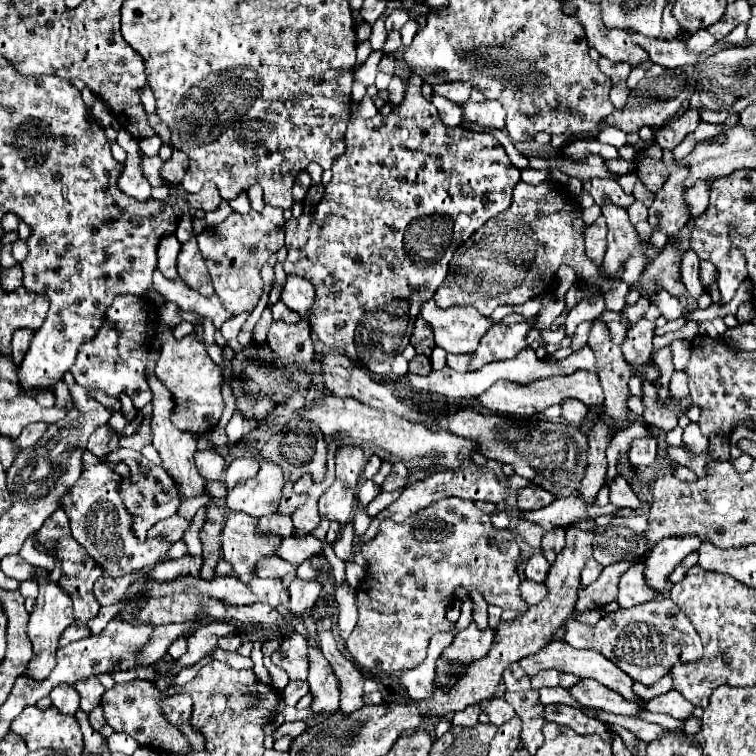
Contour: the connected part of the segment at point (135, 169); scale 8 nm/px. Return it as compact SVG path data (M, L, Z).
M120 129L118 131L118 139L116 143L126 151L126 163L124 163L124 171L122 177L118 179L118 187L136 199L148 199L150 197L150 183L142 173L142 151L138 147L138 141L134 141L134 137L128 135L128 131Z

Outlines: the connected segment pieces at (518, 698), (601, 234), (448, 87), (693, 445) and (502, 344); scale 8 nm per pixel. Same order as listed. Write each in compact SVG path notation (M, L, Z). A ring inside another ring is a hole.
M530 689L522 693L510 693L506 691L506 701L516 709L516 713L522 719L522 747L526 747L530 753L534 753L542 741L542 725L544 725L544 705L540 701L540 693Z
M598 217L596 223L588 225L584 229L584 245L586 245L586 257L596 265L601 267L604 261L604 253L606 253L606 221L604 217Z
M442 83L438 87L434 87L436 95L442 95L446 99L450 99L456 105L462 105L470 99L470 83Z
M690 423L690 425L684 429L682 441L692 449L692 453L706 453L706 449L708 449L708 441L706 441L706 437L700 433L698 423Z
M526 323L516 325L492 325L490 331L482 337L476 355L470 363L470 371L480 369L490 361L516 357L520 349L526 347L526 333L530 327Z

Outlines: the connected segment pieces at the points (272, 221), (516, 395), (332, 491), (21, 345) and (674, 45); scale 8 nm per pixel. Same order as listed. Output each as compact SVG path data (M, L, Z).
M266 205L262 211L250 211L246 215L232 211L220 225L208 227L198 235L198 249L210 271L214 291L222 299L224 307L234 315L252 311L262 295L264 281L260 277L260 269L268 257L284 245L282 211L282 207L272 205Z
M576 371L568 377L546 377L530 383L514 383L514 381L498 381L494 383L486 393L480 395L480 407L494 411L494 413L504 413L504 415L514 415L514 417L532 417L536 413L546 411L550 405L564 403L566 399L576 399L588 407L600 407L604 403L604 391L600 387L598 375L592 371Z
M340 447L336 457L336 481L334 485L320 497L318 513L328 521L338 521L346 525L350 521L350 513L354 509L354 493L360 471L366 465L366 455L360 447Z
M16 329L14 337L12 337L12 361L18 365L18 357L16 357L16 349L20 349L20 355L28 349L30 345L30 335L34 335L34 331L30 329Z
M630 33L632 43L642 47L652 63L658 63L666 69L676 69L684 65L696 65L700 55L686 49L682 39L664 39L664 37L644 37L640 33Z

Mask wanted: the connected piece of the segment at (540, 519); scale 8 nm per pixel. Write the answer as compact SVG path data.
M566 497L566 499L556 499L554 503L550 503L548 507L542 507L538 511L528 511L522 513L522 517L540 523L544 529L552 529L552 527L566 527L566 523L574 523L574 519L582 519L582 515L602 515L602 513L612 513L616 511L616 507L612 503L608 503L606 507L586 507L582 503L578 503L578 499L574 497Z

